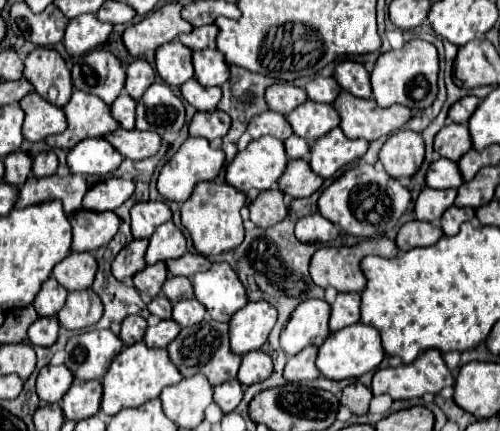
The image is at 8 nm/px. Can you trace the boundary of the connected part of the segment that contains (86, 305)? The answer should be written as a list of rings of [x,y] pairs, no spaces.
[[[94,290],[68,292],[64,308],[58,312],[60,326],[66,330],[84,330],[94,326],[102,318],[102,302]]]

